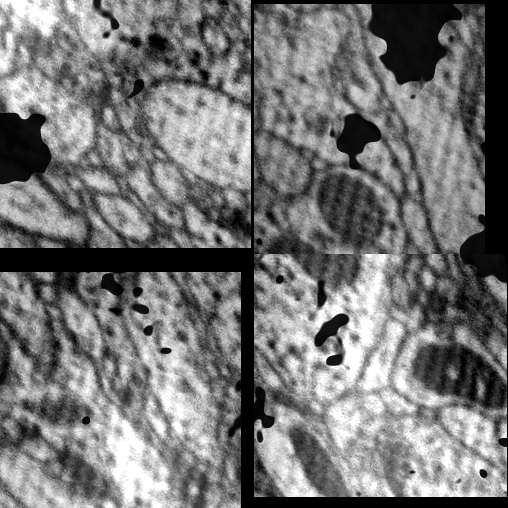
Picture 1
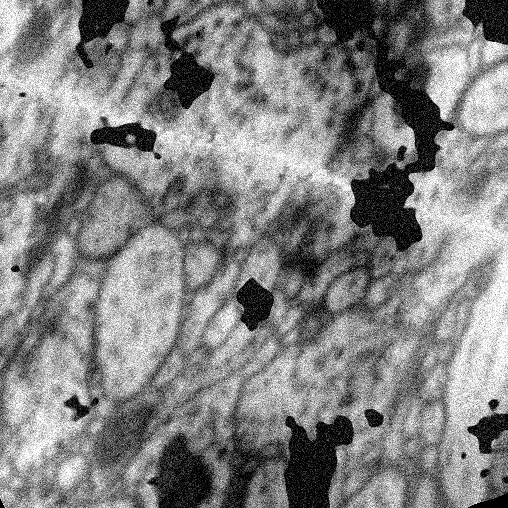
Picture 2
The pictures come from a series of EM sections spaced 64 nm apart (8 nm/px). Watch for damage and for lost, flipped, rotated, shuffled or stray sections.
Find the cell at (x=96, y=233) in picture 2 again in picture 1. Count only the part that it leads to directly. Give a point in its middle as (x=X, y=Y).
(x=281, y=167)

